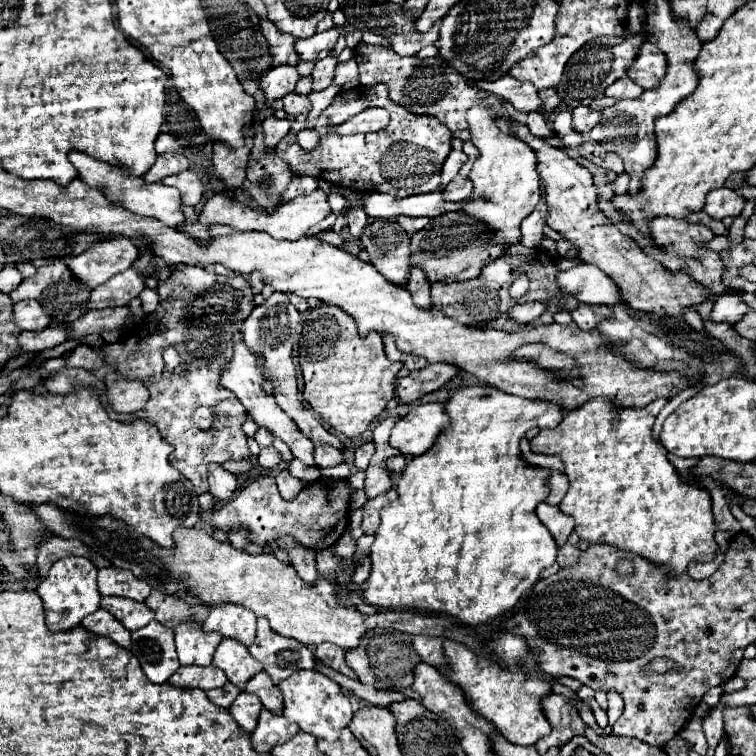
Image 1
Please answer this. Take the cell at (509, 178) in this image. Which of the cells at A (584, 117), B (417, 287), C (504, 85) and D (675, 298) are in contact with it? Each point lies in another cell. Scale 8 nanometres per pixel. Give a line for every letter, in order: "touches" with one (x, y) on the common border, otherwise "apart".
A: apart
B: apart
C: touches (498, 95)
D: touches (535, 154)

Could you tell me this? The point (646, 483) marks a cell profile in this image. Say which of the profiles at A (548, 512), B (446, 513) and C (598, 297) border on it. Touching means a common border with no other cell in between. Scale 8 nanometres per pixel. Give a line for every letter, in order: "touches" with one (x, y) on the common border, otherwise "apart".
A: touches (568, 515)
B: touches (556, 426)
C: apart

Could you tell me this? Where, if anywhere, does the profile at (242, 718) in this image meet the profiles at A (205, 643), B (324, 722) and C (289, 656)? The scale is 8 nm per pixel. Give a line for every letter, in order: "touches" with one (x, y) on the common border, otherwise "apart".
A: apart
B: apart
C: apart

